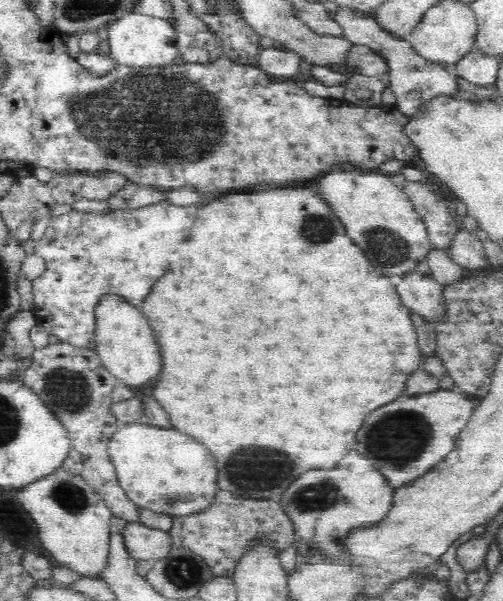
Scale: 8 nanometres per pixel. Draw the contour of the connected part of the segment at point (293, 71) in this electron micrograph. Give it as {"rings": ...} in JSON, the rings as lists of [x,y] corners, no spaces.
{"rings":[[[270,47],[262,49],[258,56],[257,65],[262,71],[284,79],[298,78],[301,58],[298,54]]]}

